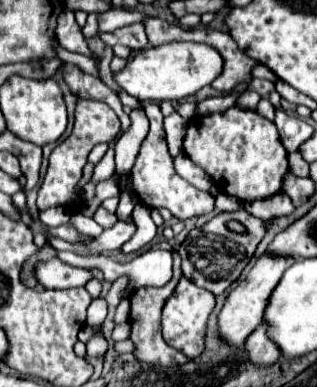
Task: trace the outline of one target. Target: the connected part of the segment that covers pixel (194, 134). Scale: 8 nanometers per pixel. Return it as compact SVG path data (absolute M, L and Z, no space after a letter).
M231 107L223 113L191 119L183 147L189 159L201 167L223 193L237 197L243 203L277 195L289 171L287 151L275 123L267 121L257 111Z

